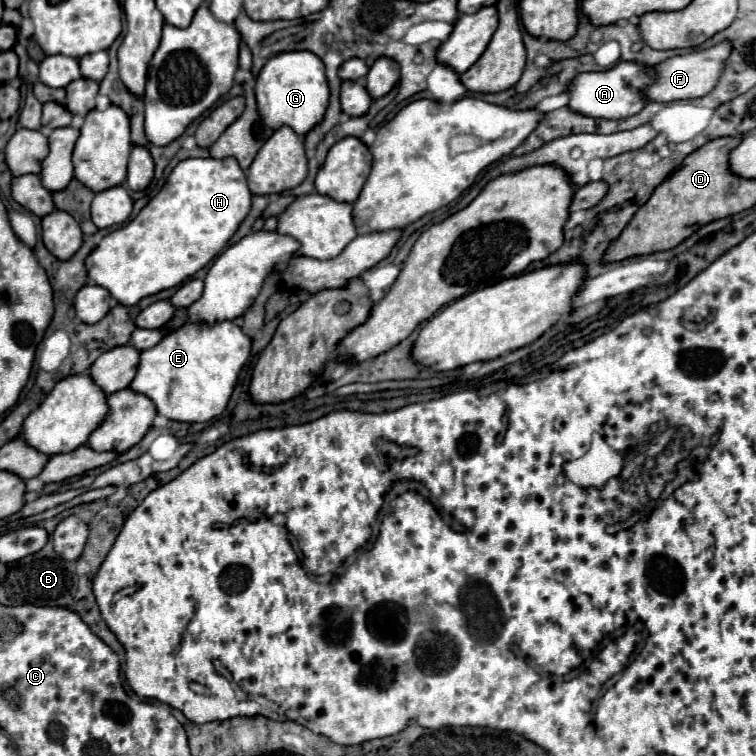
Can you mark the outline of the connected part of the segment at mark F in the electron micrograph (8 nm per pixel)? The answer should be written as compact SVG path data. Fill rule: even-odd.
M720 42L708 50L674 56L674 58L668 58L668 60L652 66L652 70L656 72L656 78L652 80L650 86L644 88L644 92L642 92L644 98L652 100L652 102L674 102L674 100L692 100L692 98L706 96L716 86L718 76L722 74L722 68L724 68L724 60L730 54L730 48L732 48L730 42Z

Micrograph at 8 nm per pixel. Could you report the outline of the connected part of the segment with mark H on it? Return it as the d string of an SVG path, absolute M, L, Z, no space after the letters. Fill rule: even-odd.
M188 158L168 176L164 188L126 226L106 234L88 254L88 278L104 286L122 306L182 284L214 260L250 212L252 194L236 158Z

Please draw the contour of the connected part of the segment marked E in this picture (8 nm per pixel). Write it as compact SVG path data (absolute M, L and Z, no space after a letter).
M228 320L214 322L214 324L188 322L168 332L156 346L140 352L138 370L128 388L148 396L154 402L160 416L166 416L178 422L208 422L214 416L222 414L224 408L228 406L238 374L250 356L250 346L252 346L252 340L234 322L228 322Z

